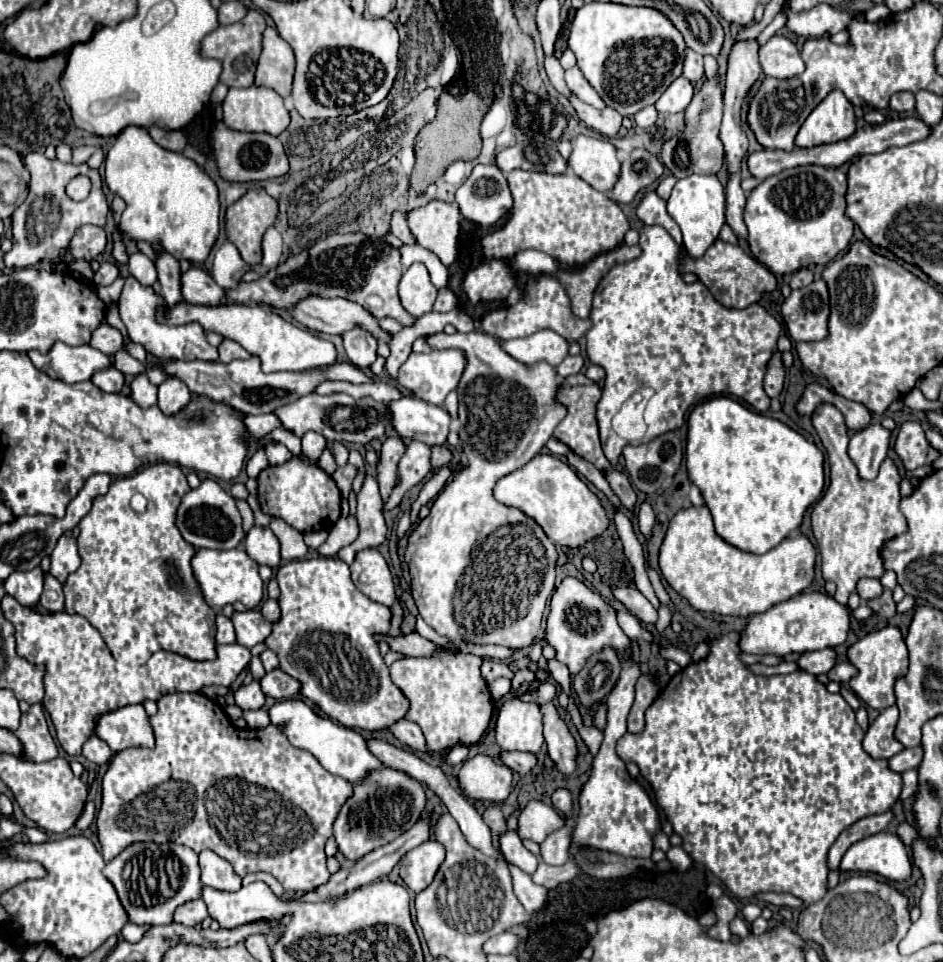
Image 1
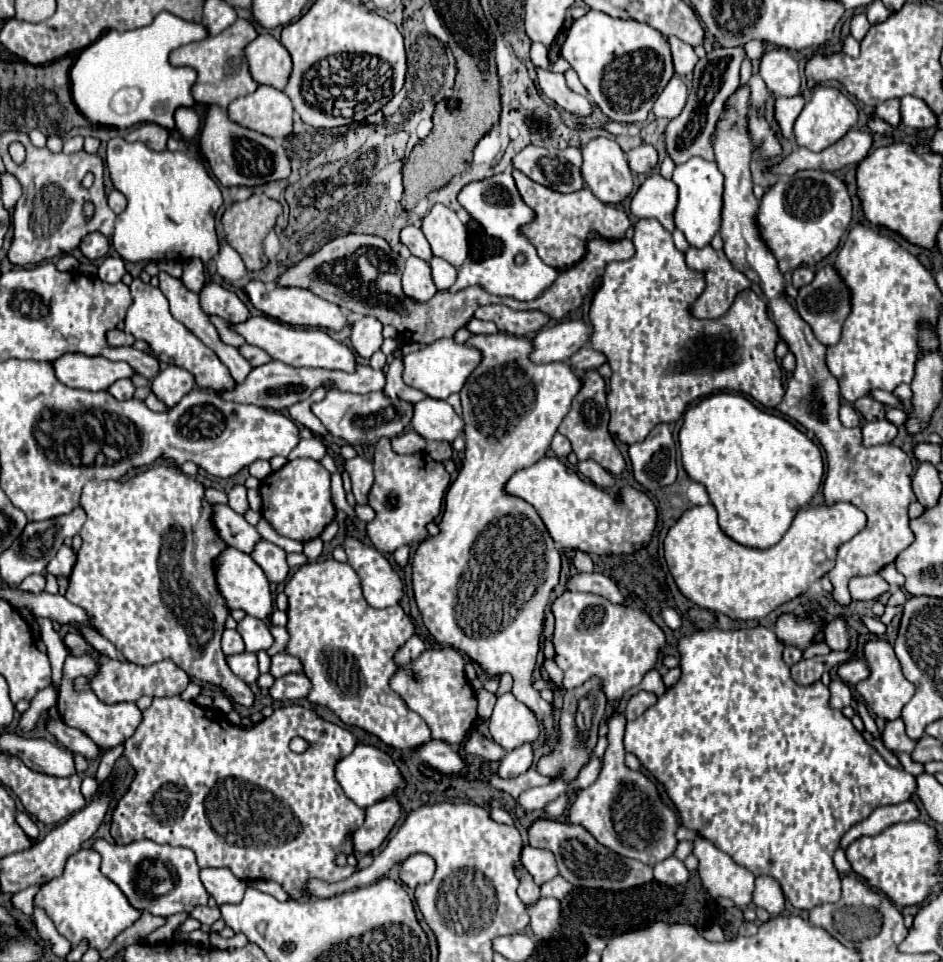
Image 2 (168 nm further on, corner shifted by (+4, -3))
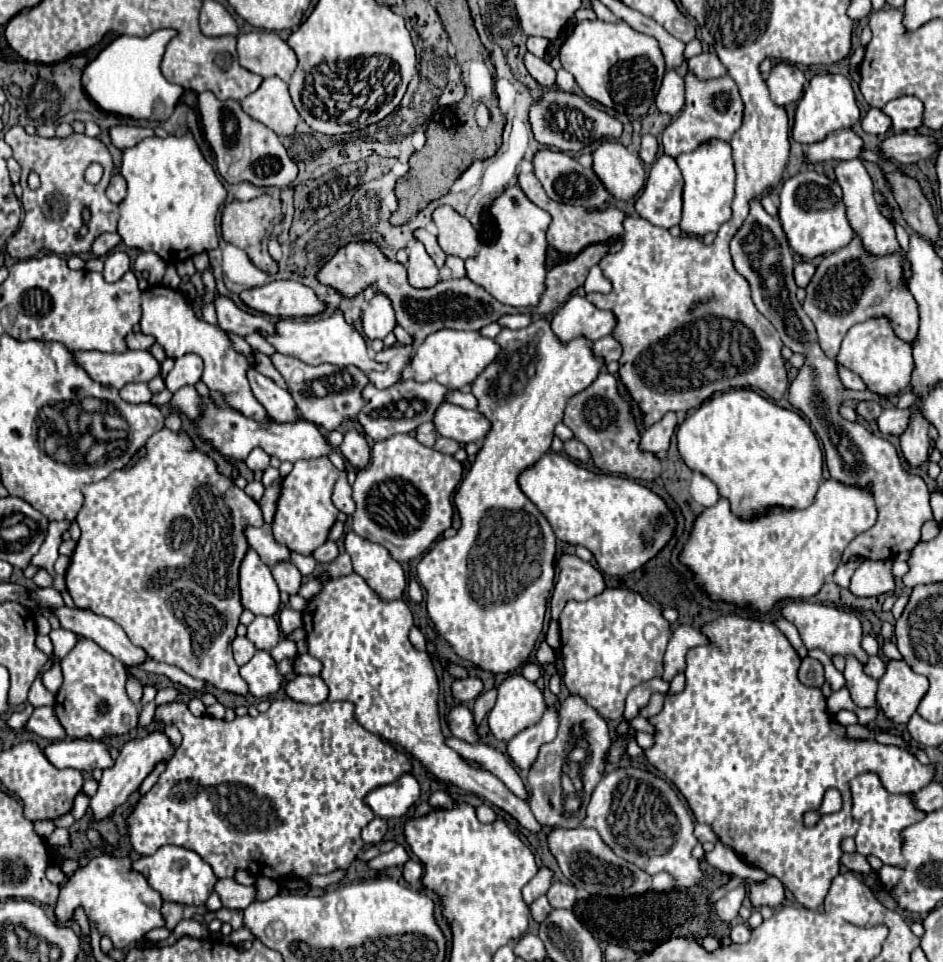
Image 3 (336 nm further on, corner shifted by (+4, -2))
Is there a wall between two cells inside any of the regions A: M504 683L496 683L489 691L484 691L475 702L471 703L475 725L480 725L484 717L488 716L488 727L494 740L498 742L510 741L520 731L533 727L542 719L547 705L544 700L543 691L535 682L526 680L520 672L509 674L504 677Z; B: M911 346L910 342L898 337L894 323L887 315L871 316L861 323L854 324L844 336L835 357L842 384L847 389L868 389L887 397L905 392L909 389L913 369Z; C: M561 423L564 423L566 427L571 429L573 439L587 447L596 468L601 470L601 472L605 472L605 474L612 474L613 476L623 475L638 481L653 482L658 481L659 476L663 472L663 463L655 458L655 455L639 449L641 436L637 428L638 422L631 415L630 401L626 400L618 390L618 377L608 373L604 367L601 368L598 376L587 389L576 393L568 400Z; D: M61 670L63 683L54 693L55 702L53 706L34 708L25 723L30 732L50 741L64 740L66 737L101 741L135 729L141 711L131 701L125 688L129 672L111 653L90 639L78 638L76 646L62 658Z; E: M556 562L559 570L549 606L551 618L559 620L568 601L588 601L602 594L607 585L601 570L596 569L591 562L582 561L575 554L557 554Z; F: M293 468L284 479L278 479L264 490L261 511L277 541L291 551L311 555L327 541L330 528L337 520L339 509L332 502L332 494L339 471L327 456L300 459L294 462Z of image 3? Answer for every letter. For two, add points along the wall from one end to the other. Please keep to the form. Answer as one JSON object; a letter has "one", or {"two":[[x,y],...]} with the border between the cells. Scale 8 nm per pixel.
{"A":{"two":[[495,686],[497,690],[496,698],[488,715]]},"B":{"two":[[838,366],[843,366],[854,372],[867,388]]},"C":"one","D":{"two":[[53,705],[54,714],[67,736]]},"E":"one","F":{"two":[[281,479],[275,502],[271,524]]}}

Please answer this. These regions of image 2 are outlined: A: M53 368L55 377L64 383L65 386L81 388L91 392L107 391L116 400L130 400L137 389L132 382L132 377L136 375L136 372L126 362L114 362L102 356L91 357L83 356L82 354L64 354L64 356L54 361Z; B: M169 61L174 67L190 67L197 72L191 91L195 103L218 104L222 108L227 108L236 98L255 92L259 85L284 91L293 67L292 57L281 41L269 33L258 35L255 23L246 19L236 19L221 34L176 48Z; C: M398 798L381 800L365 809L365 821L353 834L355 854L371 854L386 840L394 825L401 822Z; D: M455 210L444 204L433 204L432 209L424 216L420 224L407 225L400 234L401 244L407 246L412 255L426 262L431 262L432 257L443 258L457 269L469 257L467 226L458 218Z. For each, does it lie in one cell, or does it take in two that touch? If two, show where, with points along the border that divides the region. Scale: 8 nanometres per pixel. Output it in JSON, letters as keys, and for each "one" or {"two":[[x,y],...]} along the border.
{"A":{"two":[[131,379],[117,379],[107,390]]},"B":{"two":[[258,35],[243,48],[249,73],[258,85]]},"C":"one","D":{"two":[[420,224],[421,231],[429,244],[433,256]]}}

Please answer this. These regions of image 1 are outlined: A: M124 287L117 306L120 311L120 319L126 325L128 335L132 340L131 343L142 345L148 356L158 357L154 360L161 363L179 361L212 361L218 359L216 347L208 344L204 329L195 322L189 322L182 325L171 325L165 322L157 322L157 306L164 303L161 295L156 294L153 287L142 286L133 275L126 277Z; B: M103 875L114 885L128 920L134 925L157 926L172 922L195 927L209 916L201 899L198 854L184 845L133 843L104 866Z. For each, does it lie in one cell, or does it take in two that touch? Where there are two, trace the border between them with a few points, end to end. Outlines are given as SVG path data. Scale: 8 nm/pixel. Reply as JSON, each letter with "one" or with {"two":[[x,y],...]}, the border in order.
{"A":"one","B":{"two":[[200,898],[182,903],[172,913],[173,921]]}}

